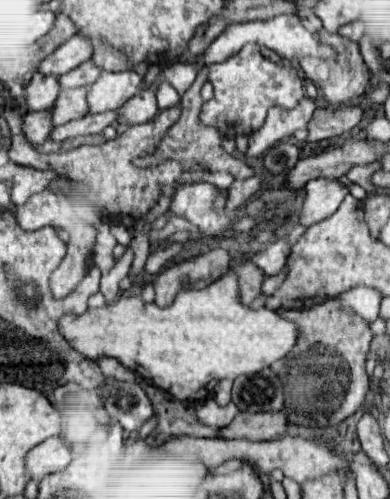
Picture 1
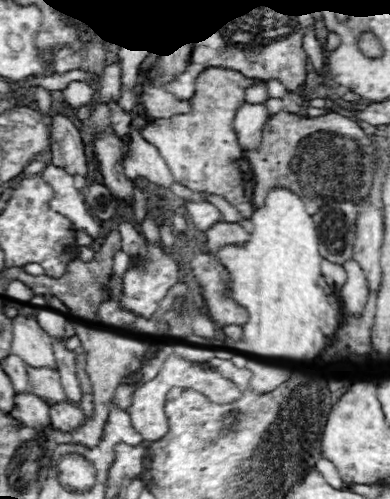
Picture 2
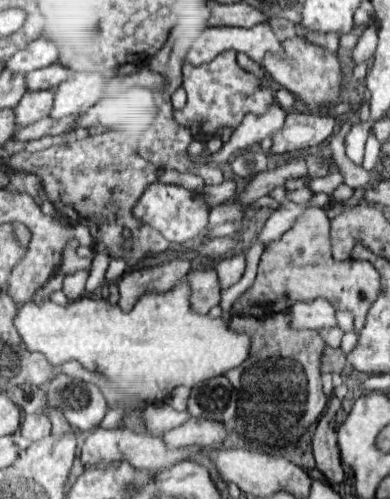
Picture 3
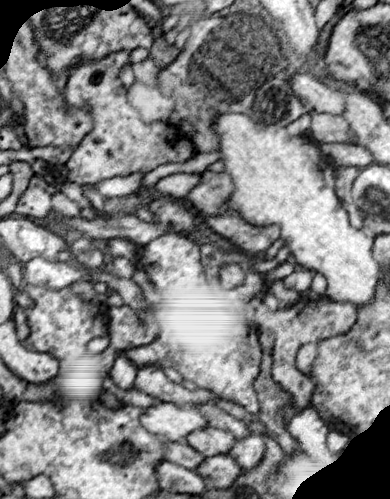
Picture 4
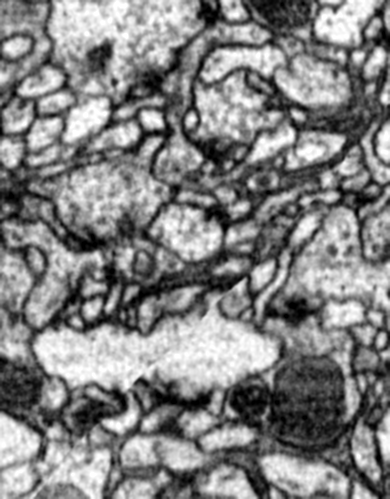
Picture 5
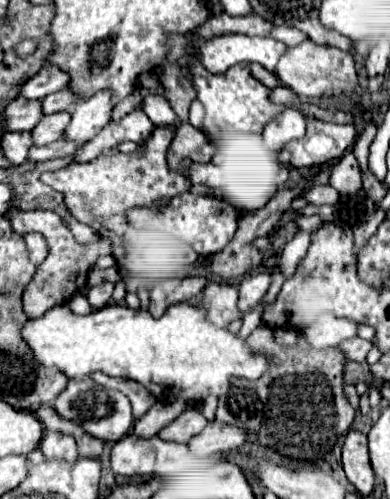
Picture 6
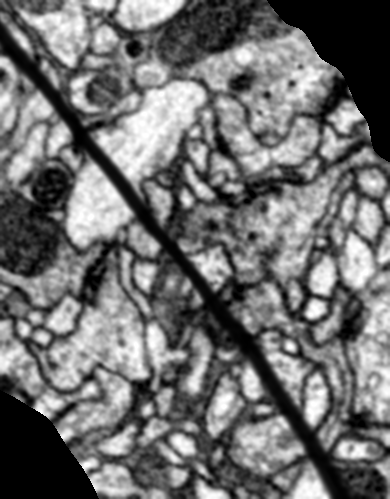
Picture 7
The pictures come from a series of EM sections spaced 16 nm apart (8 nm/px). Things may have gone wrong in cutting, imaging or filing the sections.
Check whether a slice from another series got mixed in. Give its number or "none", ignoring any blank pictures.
none

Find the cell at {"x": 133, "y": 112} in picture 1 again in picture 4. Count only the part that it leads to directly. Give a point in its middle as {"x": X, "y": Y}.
{"x": 152, "y": 379}

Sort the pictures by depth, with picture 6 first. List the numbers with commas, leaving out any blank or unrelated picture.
6, 4, 5, 3, 7, 2, 1

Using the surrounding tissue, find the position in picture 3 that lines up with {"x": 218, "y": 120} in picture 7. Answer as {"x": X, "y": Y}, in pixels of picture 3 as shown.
{"x": 37, "y": 286}

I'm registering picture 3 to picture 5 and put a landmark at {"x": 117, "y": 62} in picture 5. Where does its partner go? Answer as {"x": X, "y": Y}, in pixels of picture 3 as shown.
{"x": 107, "y": 39}

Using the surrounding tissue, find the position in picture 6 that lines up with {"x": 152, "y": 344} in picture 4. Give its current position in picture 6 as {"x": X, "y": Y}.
{"x": 163, "y": 154}

